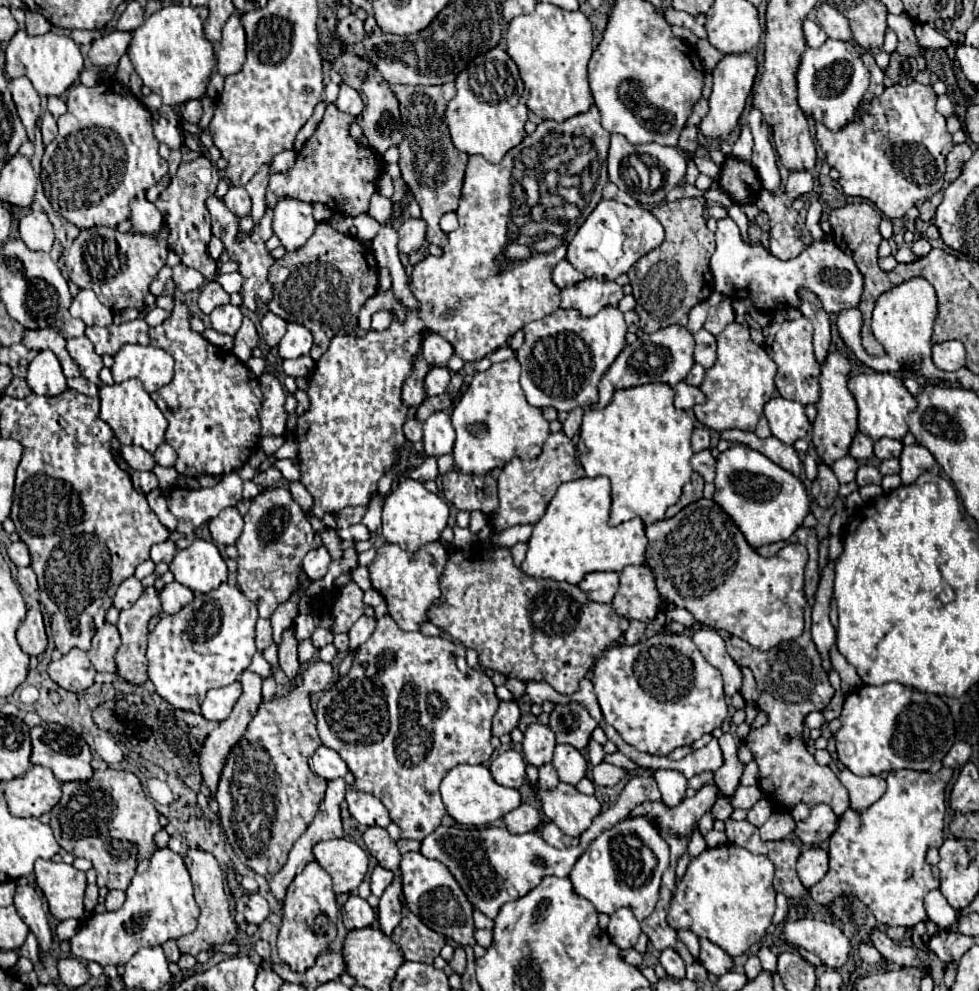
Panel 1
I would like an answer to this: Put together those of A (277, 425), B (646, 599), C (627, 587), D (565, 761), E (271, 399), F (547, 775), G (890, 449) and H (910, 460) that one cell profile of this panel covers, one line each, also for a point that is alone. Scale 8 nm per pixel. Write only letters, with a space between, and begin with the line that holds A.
A E
B C
D
F
G
H

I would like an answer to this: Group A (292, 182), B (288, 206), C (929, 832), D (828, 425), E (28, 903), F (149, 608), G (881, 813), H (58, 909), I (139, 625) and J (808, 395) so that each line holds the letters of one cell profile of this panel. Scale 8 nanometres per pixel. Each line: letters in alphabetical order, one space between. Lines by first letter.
A
B
C G
D
E
F I
H
J

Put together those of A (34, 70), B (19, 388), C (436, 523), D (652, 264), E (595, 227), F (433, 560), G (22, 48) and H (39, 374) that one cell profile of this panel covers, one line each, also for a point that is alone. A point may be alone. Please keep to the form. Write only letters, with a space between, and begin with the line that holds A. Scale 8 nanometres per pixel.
A G
B
C
D
E
F
H

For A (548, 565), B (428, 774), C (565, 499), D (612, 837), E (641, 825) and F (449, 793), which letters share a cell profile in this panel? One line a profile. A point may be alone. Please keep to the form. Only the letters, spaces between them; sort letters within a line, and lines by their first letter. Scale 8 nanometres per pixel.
A C
B
D E
F

